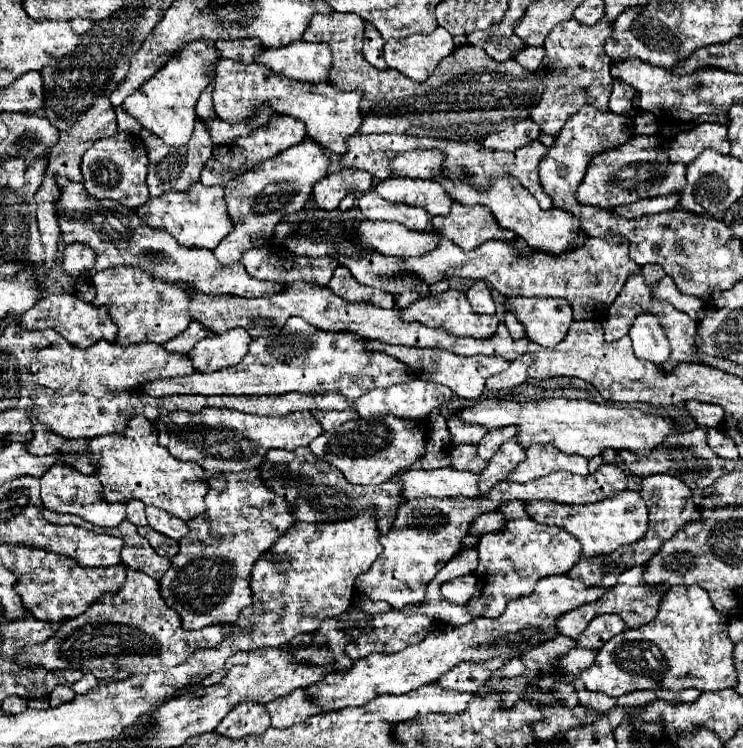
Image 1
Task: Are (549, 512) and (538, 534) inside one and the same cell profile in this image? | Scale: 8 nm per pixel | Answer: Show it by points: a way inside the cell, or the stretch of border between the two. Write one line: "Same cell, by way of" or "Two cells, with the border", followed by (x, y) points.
Two cells, with the border (526, 502), (527, 513), (535, 521), (545, 525), (562, 527), (579, 541), (580, 558)

